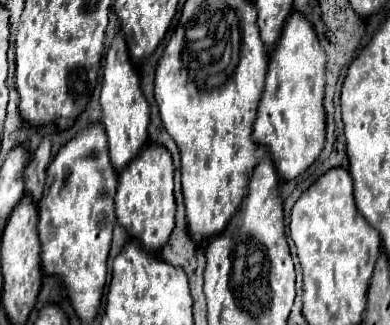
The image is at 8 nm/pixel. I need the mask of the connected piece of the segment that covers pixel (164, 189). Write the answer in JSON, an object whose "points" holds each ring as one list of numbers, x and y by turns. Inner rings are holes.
{"points":[[148,144,140,154,120,172,116,190,116,220,132,236,140,240,140,246,148,254,156,254,170,238,174,228,174,192,172,192,172,156,164,146]]}

